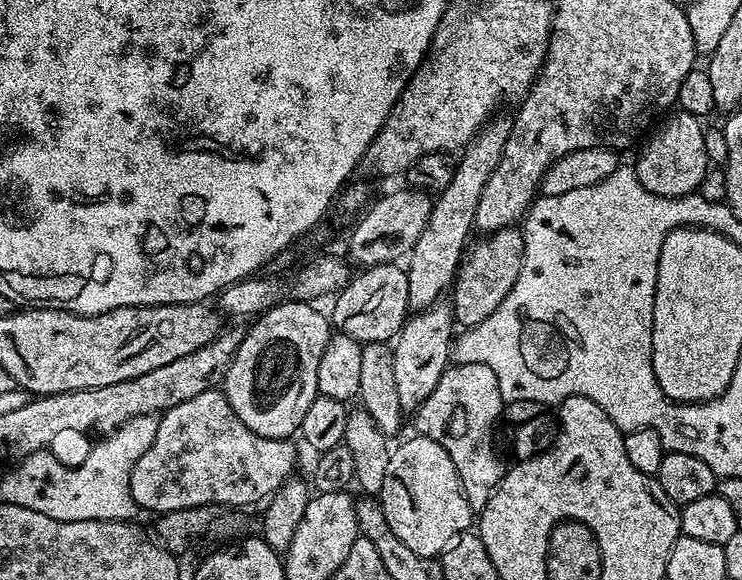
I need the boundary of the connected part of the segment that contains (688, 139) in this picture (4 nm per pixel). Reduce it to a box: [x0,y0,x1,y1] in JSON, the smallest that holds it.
[634,110,710,196]

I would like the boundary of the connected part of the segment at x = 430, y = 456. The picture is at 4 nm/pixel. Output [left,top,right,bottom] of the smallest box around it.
[378,434,474,558]

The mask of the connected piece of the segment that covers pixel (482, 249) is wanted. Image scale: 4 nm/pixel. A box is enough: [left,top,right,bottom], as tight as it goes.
[450,226,524,330]

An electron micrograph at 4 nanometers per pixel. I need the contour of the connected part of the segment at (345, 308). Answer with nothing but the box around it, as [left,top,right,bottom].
[330,263,410,344]

